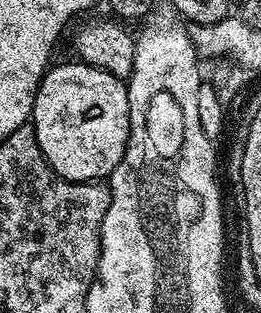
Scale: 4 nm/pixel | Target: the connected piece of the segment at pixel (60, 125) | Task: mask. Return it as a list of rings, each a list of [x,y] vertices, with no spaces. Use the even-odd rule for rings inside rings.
[[[80,62],[50,67],[35,90],[31,123],[47,162],[58,176],[78,182],[104,181],[112,177],[129,145],[126,81]]]

